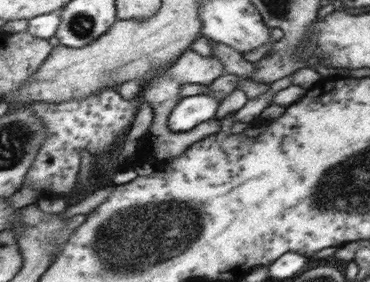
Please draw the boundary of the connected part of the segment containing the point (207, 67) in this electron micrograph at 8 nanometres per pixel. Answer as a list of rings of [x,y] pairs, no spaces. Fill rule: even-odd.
[[[193,48],[184,54],[184,58],[170,68],[170,77],[180,79],[182,83],[210,85],[218,77],[225,74],[225,68],[220,59],[202,56]]]

